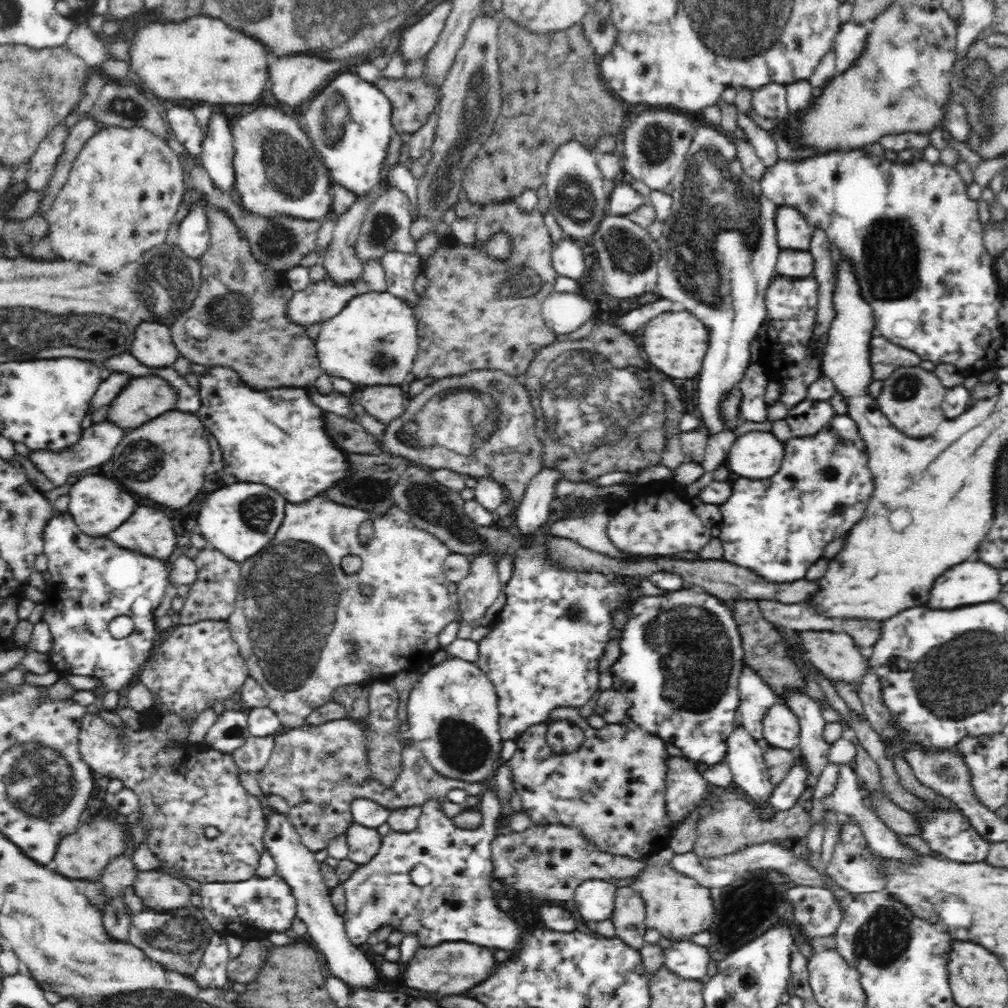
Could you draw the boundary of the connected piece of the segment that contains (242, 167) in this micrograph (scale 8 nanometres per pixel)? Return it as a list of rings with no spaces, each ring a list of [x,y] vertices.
[[[262,106],[234,120],[235,190],[251,213],[270,219],[280,215],[302,220],[331,217],[331,186],[334,182],[301,125],[302,122],[284,114],[277,106]]]

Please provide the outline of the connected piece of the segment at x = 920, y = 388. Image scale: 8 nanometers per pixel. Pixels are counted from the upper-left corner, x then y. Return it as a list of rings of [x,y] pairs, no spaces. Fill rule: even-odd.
[[[918,366],[900,367],[884,381],[882,392],[878,395],[876,402],[879,410],[887,416],[894,428],[904,432],[906,436],[922,438],[922,436],[928,436],[928,430],[936,428],[944,420],[944,414],[940,410],[944,402],[944,392],[946,388],[933,372]]]

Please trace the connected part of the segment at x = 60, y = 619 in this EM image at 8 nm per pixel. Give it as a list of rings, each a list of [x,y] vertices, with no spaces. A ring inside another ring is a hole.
[[[68,510],[66,512],[55,511],[53,519],[45,526],[44,531],[44,549],[43,554],[48,559],[48,571],[50,572],[50,587],[44,592],[44,599],[42,603],[45,605],[45,611],[43,612],[43,621],[48,625],[50,633],[52,633],[52,646],[48,650],[49,661],[52,663],[52,667],[59,674],[76,674],[76,676],[89,676],[96,681],[95,688],[92,689],[96,698],[104,698],[108,692],[117,692],[121,694],[126,692],[126,688],[131,686],[132,678],[138,675],[143,667],[143,664],[152,656],[151,650],[156,647],[156,640],[158,639],[158,627],[156,625],[155,610],[160,606],[164,596],[166,596],[166,590],[169,586],[169,563],[162,560],[157,560],[156,557],[143,556],[141,553],[134,553],[126,548],[118,547],[109,537],[92,537],[87,536],[80,530],[79,526],[75,524],[71,514]],[[117,616],[130,616],[134,625],[134,632],[126,638],[114,638],[110,634],[108,624],[111,620],[114,620]]]

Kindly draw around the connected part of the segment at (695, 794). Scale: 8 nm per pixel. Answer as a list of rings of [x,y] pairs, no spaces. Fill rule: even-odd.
[[[683,755],[669,756],[668,767],[665,797],[667,818],[673,829],[707,798],[705,793],[709,784],[698,770],[698,763]]]

